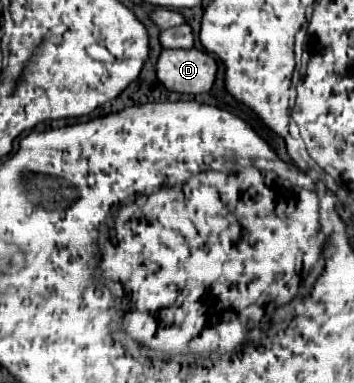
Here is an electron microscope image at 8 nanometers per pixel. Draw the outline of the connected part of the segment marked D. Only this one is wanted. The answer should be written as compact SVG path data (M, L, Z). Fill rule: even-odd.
M163 49L157 65L157 79L175 93L205 93L217 75L215 59L199 49Z

